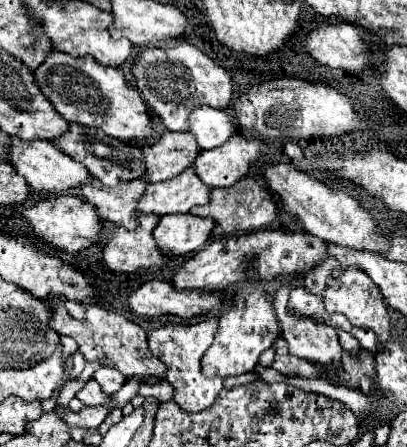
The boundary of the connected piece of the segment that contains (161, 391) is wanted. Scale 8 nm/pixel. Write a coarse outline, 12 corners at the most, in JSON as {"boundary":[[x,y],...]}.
{"boundary":[[167,381],[141,384],[138,394],[160,403],[173,399]]}

